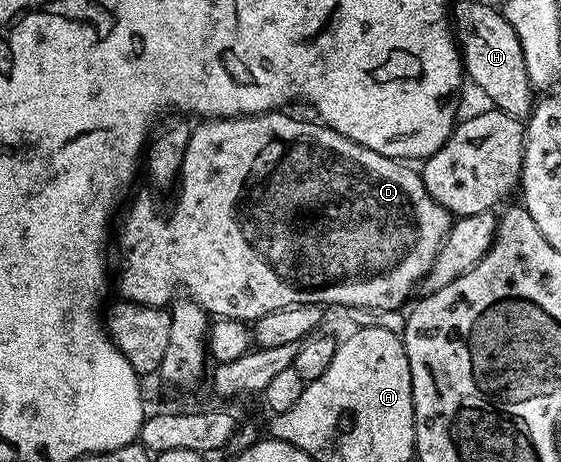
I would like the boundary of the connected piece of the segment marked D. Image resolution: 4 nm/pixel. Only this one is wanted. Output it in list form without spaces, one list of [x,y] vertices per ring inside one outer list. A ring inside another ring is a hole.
[[[281,110],[264,111],[261,115],[236,115],[229,119],[202,119],[193,124],[190,132],[190,140],[188,141],[188,149],[184,149],[184,161],[182,162],[182,173],[180,182],[177,184],[176,192],[178,196],[174,199],[174,208],[170,211],[170,216],[162,215],[162,211],[158,208],[158,203],[150,195],[138,195],[134,199],[134,204],[130,208],[125,208],[126,216],[122,219],[122,228],[117,228],[116,243],[118,239],[118,291],[123,300],[127,303],[139,303],[140,305],[152,305],[153,307],[169,308],[172,300],[179,294],[188,293],[189,298],[200,304],[205,311],[211,316],[221,317],[223,319],[240,319],[243,321],[253,321],[264,317],[264,313],[272,313],[272,309],[284,309],[288,305],[300,305],[301,303],[317,303],[325,305],[327,308],[335,307],[341,309],[343,307],[370,307],[372,309],[399,310],[403,305],[402,302],[411,294],[415,294],[416,288],[421,283],[422,278],[428,273],[428,269],[432,265],[432,261],[436,261],[438,250],[442,248],[442,243],[446,240],[446,234],[450,231],[452,216],[449,211],[445,211],[428,192],[426,186],[422,184],[422,176],[417,170],[414,171],[413,166],[407,165],[405,162],[389,159],[380,153],[376,153],[372,149],[368,149],[364,145],[360,145],[356,141],[352,141],[348,137],[344,137],[340,133],[336,133],[331,127],[323,125],[321,122],[305,123],[302,119],[293,119],[290,115],[282,115]]]

